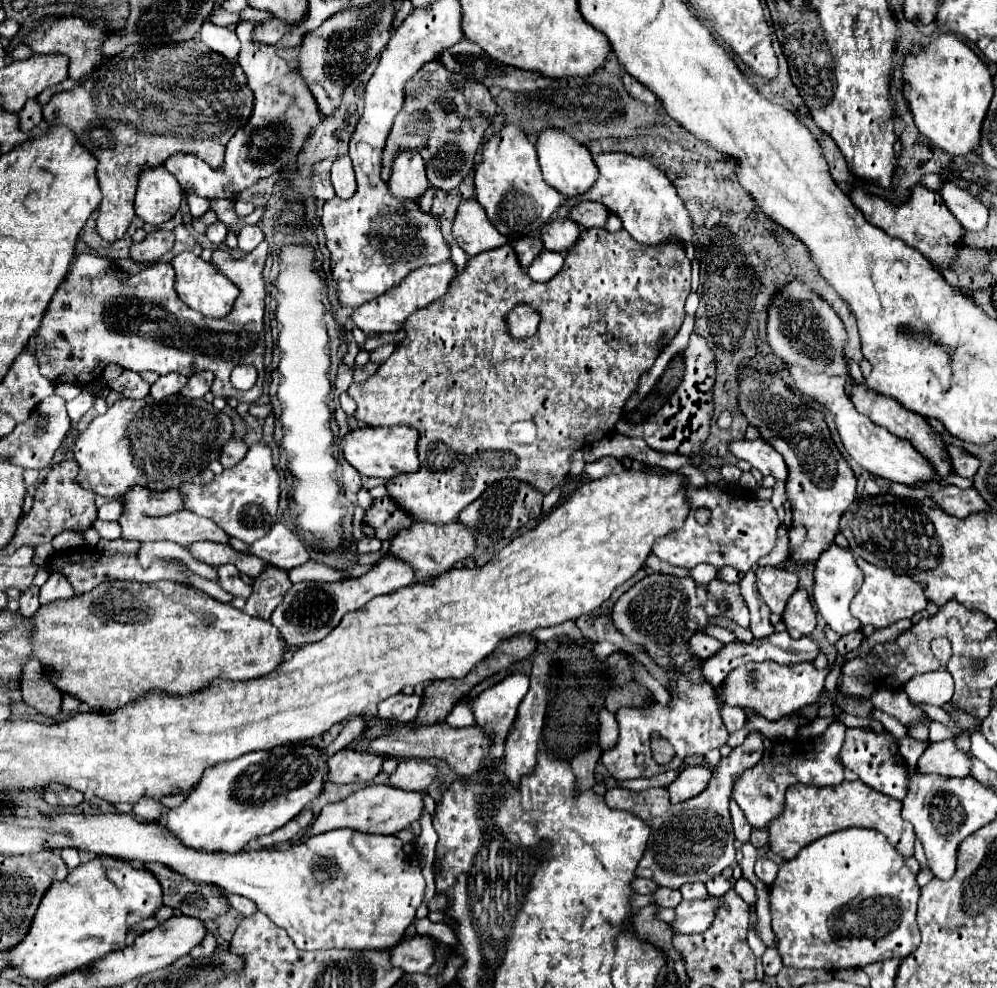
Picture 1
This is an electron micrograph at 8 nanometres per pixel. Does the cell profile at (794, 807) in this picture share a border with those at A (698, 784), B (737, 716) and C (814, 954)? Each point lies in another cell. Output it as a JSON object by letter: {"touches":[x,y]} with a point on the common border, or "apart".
{"A":"apart","B":"apart","C":{"touches":[852,827]}}

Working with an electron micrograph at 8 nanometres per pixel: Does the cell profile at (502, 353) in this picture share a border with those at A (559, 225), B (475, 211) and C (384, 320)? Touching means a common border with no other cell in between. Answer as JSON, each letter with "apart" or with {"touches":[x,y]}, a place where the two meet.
{"A":{"touches":[575,242]},"B":{"touches":[489,249]},"C":{"touches":[430,303]}}

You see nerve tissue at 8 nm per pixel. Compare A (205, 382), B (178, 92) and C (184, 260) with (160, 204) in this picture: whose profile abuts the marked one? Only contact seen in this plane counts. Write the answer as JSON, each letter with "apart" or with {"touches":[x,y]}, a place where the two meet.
{"A":"apart","B":{"touches":[137,184]},"C":"apart"}

